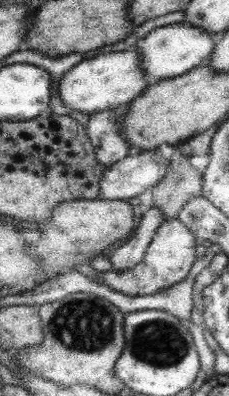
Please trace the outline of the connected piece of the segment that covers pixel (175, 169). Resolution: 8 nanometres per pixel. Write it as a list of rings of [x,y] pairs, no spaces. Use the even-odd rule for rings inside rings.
[[[177,147],[174,149],[165,177],[151,187],[152,205],[160,209],[164,220],[176,218],[184,203],[200,196],[202,187],[202,174],[194,171]]]

